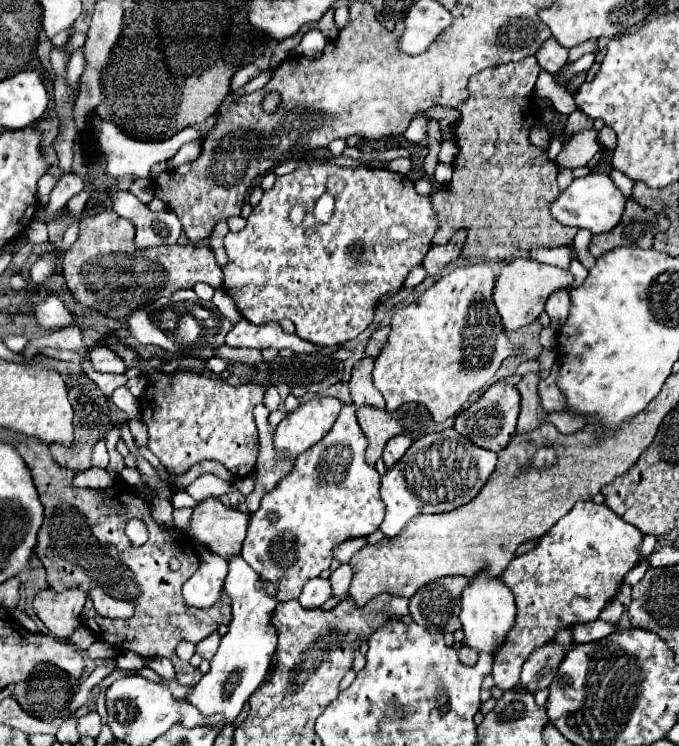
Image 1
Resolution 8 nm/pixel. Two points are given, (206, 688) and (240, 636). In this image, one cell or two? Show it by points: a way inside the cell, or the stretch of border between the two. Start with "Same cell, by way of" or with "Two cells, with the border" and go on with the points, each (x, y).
Same cell, by way of (215, 674)

